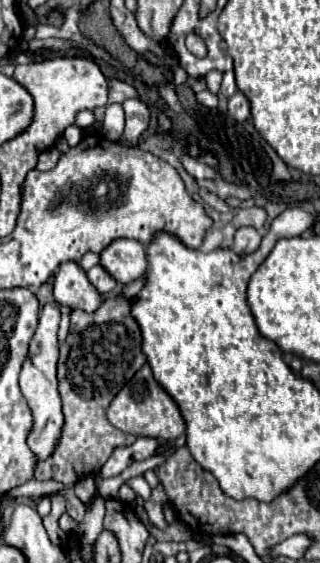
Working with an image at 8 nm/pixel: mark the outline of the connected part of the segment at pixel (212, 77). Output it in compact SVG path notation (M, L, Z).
M208 71L208 73L204 75L204 79L206 79L206 83L208 83L208 91L216 95L218 89L220 89L220 83L222 83L222 73L220 73L220 71Z

